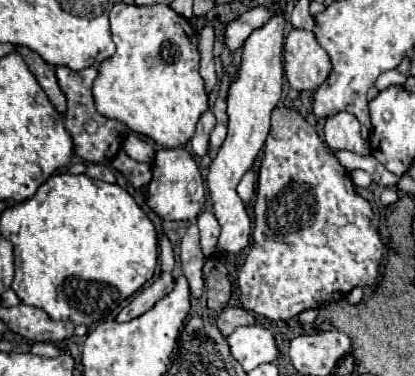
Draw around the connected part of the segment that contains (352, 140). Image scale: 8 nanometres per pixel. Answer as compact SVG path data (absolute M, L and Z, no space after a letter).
M337 113L325 121L325 141L333 151L353 151L357 155L369 155L371 149L359 133L359 121L351 113Z

